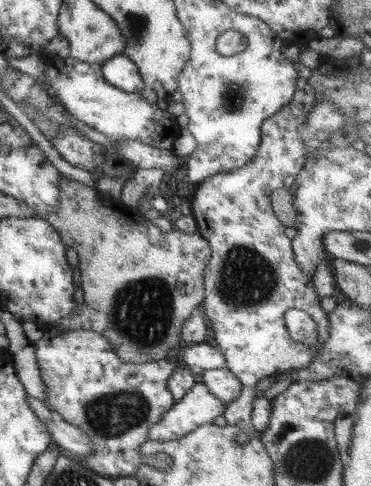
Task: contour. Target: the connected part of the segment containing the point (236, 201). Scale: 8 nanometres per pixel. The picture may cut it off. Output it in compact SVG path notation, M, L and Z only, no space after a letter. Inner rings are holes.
M298 78L292 101L282 108L275 116L268 118L261 126L261 144L256 156L244 166L207 176L195 186L195 194L190 199L192 217L195 217L197 231L208 240L212 256L204 270L203 309L210 328L214 332L214 340L225 356L226 369L242 383L240 395L226 405L224 418L230 426L242 428L240 436L246 440L250 432L254 432L251 412L254 399L259 395L256 384L264 377L278 377L284 371L306 369L316 358L318 350L328 340L330 321L328 315L320 307L321 298L316 293L311 276L306 275L300 263L294 258L291 239L284 233L284 224L274 215L271 204L271 192L276 189L293 189L297 184L298 173L306 162L307 149L298 135L300 124L306 121L317 99L313 87L304 78ZM290 309L307 312L317 324L316 346L295 341L285 325L285 312Z

